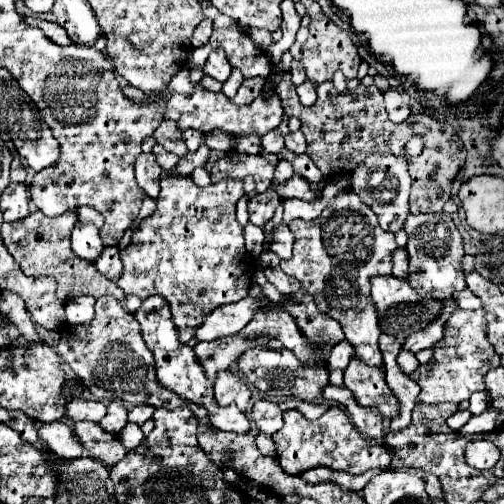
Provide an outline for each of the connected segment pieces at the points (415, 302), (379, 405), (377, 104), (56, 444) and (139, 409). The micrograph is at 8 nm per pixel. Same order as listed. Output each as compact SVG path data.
M375 276L371 280L371 298L373 298L373 306L379 314L381 332L397 336L397 340L401 340L401 342L409 334L413 334L417 330L425 330L425 326L429 326L429 322L433 322L433 318L437 316L437 310L441 310L439 302L427 302L411 288L411 284L407 280L401 280L395 276Z
M353 356L345 368L345 386L355 394L361 406L377 408L387 418L397 416L399 400L387 386L385 372L381 368L365 366L365 362Z
M289 74L283 76L283 80L277 84L277 92L281 96L283 108L289 116L301 118L303 126L301 132L307 138L307 154L313 158L313 162L319 166L323 174L345 174L355 170L369 154L405 154L405 142L415 134L411 132L409 122L393 124L387 118L387 110L383 104L383 94L375 88L359 88L355 92L339 94L333 88L333 82L323 82L319 86L319 98L317 104L311 108L305 108L295 92L295 86L289 78Z
M37 422L37 428L39 428L41 438L49 444L53 454L57 454L61 458L85 456L85 448L81 446L81 442L77 440L77 436L73 434L73 430L67 424L63 424L63 422L51 422L51 424Z
M135 406L131 412L129 412L129 422L135 422L135 424L143 424L147 422L151 416L153 416L153 406Z

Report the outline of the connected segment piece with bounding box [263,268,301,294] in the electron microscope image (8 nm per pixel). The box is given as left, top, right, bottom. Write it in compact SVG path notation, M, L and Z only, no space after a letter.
M265 268L263 270L267 280L281 292L281 294L293 294L297 288L301 288L301 284L297 282L297 278L287 276L281 268Z

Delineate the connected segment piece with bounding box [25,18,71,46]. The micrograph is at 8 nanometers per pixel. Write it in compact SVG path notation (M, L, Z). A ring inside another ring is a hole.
M25 18L25 22L27 22L29 26L41 28L41 30L45 32L45 36L47 36L51 42L59 44L59 46L69 46L69 44L71 44L71 38L69 38L67 30L61 28L61 26L57 26L55 22L47 22L47 20L39 20L39 18Z

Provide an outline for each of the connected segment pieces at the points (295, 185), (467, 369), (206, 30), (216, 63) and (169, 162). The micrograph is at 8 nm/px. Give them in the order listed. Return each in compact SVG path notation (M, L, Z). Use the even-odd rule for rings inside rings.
M295 174L287 184L283 184L283 186L277 186L277 184L273 184L273 188L279 192L279 196L283 196L283 198L301 198L301 200L317 200L319 196L321 196L321 192L313 192L311 188L309 188L309 184L299 176L299 174Z
M455 310L445 324L445 334L441 342L433 348L433 358L427 364L421 364L410 378L421 388L417 398L419 404L439 404L453 402L459 404L469 400L469 396L477 390L485 390L485 374L499 366L499 356L485 336L485 310Z
M205 18L205 20L195 28L193 38L191 38L191 46L193 46L193 48L205 46L205 44L209 42L209 38L211 38L211 32L213 32L213 22Z
M213 50L207 58L207 64L203 66L205 74L219 80L219 82L225 82L231 74L231 64L229 60L225 58L225 52L223 50Z
M161 144L153 146L153 154L155 154L155 158L163 170L173 170L173 166L177 166L177 162L179 162L179 156L167 152Z

